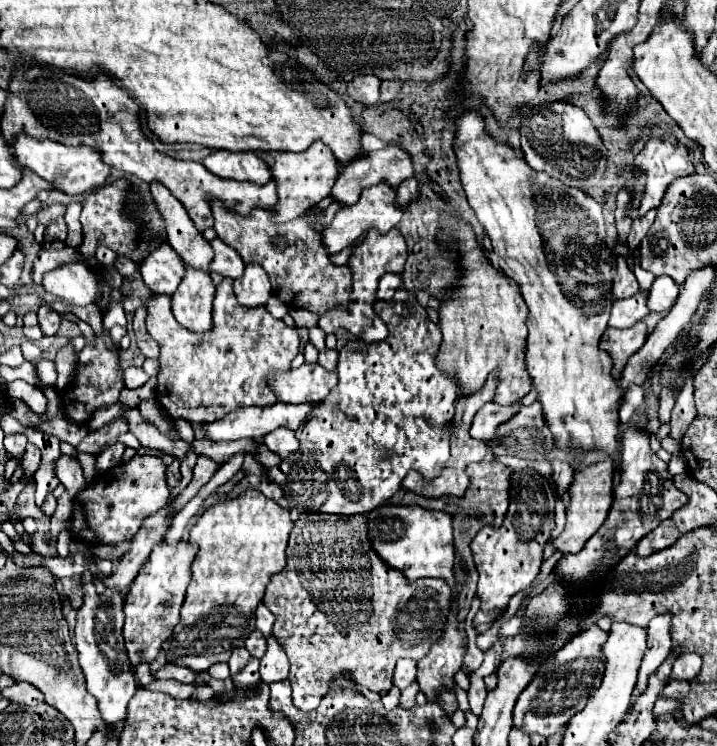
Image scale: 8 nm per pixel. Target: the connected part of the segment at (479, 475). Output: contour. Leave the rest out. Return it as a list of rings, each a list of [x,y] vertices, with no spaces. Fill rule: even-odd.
[[[485,459],[481,463],[473,463],[467,469],[469,473],[469,489],[465,491],[463,497],[439,497],[439,499],[429,499],[429,497],[421,497],[413,491],[405,491],[403,497],[399,499],[399,505],[413,505],[417,503],[419,507],[425,509],[439,509],[445,511],[449,507],[453,507],[453,515],[455,515],[455,575],[461,577],[461,573],[465,573],[465,581],[461,581],[461,593],[457,595],[457,609],[461,609],[461,627],[465,625],[465,615],[467,609],[471,605],[471,599],[475,595],[475,587],[477,587],[477,569],[473,565],[473,557],[471,557],[471,549],[469,543],[473,541],[473,537],[477,535],[477,531],[481,529],[481,525],[487,523],[495,523],[499,525],[507,513],[509,507],[509,475],[511,469],[507,469],[503,463],[495,461],[495,459]],[[461,563],[465,563],[467,567],[461,569]]]

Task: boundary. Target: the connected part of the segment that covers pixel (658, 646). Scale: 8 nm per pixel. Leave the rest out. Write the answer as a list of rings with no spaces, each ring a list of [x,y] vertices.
[[[661,613],[661,615],[653,617],[653,621],[649,621],[647,651],[645,651],[643,663],[639,667],[639,679],[637,679],[633,697],[643,693],[645,685],[647,685],[647,677],[661,665],[661,661],[665,661],[665,657],[671,651],[671,629],[669,629],[671,619],[673,619],[673,613]]]

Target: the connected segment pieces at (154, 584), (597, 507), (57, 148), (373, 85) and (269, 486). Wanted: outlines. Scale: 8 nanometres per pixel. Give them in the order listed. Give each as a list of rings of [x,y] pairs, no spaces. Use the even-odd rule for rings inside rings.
[[[179,541],[177,545],[159,543],[153,547],[153,553],[149,555],[149,561],[145,561],[145,565],[141,567],[141,573],[135,577],[123,607],[123,637],[133,669],[141,663],[153,663],[161,645],[179,623],[179,609],[183,605],[185,589],[191,581],[191,563],[195,559],[195,553],[197,545],[189,545],[187,541]]]
[[[603,461],[597,465],[589,465],[581,471],[577,471],[571,479],[569,485],[569,505],[567,505],[567,523],[563,533],[553,541],[555,551],[565,553],[579,553],[583,549],[583,545],[587,543],[587,539],[603,525],[609,507],[611,507],[611,499],[613,499],[613,461]]]
[[[21,135],[15,141],[15,153],[17,153],[17,159],[21,165],[29,167],[31,171],[35,171],[45,181],[53,181],[57,189],[67,191],[71,195],[79,195],[87,189],[101,187],[111,173],[111,167],[105,165],[101,151],[87,147],[87,145],[85,147],[83,145],[81,147],[65,147],[57,141],[47,141],[47,139],[39,141],[39,139]]]
[[[359,75],[349,83],[347,93],[363,105],[375,105],[379,99],[379,79],[375,75]]]
[[[262,474],[259,490],[269,499],[273,499],[275,502],[280,502],[284,498],[284,491],[280,485],[275,482],[266,482],[267,474]]]

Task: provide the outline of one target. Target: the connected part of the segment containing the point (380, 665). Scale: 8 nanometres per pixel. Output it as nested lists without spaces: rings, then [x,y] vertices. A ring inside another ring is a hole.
[[[301,513],[301,517],[295,521],[295,527],[289,535],[289,547],[287,547],[287,565],[281,573],[273,575],[267,589],[263,603],[269,607],[269,611],[275,615],[275,627],[273,635],[283,647],[283,651],[289,657],[291,671],[289,671],[289,683],[293,687],[293,705],[305,713],[311,713],[317,709],[321,697],[327,693],[327,683],[335,677],[339,677],[343,671],[351,671],[353,677],[367,689],[371,691],[389,691],[393,687],[393,665],[401,657],[411,657],[411,659],[421,659],[425,653],[429,653],[431,645],[441,637],[441,629],[445,625],[445,617],[449,615],[449,601],[451,601],[451,587],[441,581],[441,595],[419,595],[419,587],[415,581],[407,581],[405,575],[397,569],[389,569],[377,553],[373,553],[371,541],[369,541],[369,531],[367,531],[367,517],[365,515],[331,515],[331,513]]]

